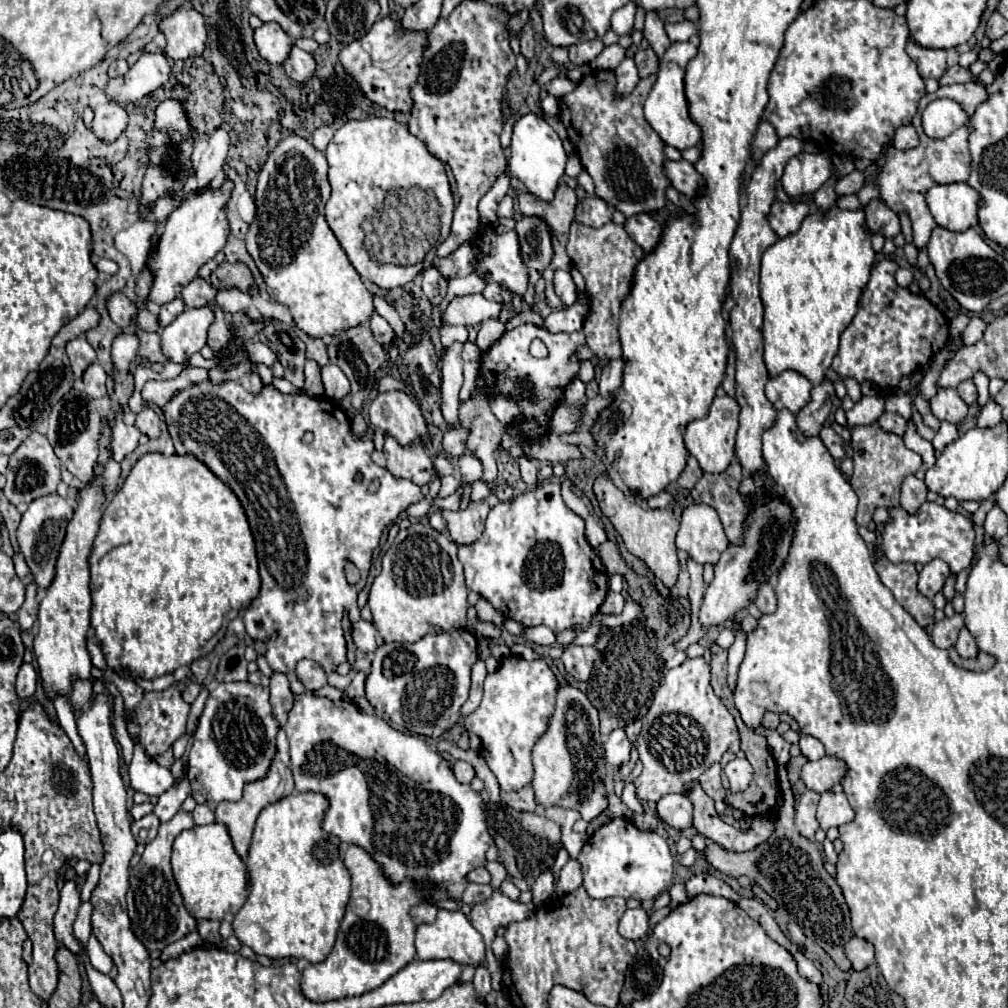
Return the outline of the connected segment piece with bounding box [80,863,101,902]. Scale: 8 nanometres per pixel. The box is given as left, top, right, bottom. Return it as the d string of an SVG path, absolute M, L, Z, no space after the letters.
M92 863L90 871L87 875L87 878L82 886L80 891L80 897L82 902L89 901L91 898L92 891L96 887L99 877L100 877L100 864Z

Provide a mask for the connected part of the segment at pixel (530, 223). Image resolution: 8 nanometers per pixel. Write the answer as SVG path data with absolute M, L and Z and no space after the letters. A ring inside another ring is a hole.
M522 217L522 221L516 223L516 233L520 239L520 249L522 249L522 259L530 269L530 281L528 281L528 291L524 295L524 301L534 307L534 295L532 287L534 283L542 277L542 271L550 265L552 259L552 249L550 249L550 231L548 225L538 219L538 217Z

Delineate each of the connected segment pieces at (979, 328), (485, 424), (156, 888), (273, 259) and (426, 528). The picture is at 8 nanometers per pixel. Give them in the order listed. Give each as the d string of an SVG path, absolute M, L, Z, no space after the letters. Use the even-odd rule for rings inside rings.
M974 315L974 317L970 319L970 323L968 323L968 327L964 329L964 345L976 343L976 341L982 337L984 329L986 329L986 323L984 323L978 315Z
M476 375L476 385L470 397L460 405L460 423L470 429L468 449L484 465L482 479L494 481L498 473L494 461L494 449L500 443L506 427L490 411L490 401L488 395L484 395L484 387L480 387L480 395L476 395L476 387L480 387L480 375Z
M178 811L168 823L162 823L154 841L150 841L142 853L142 859L130 871L130 889L128 889L128 915L132 919L132 929L136 937L146 945L146 949L164 949L166 945L186 937L192 929L196 929L196 919L186 911L180 891L176 887L172 869L170 869L170 853L172 843L180 831L192 829L194 817L188 811Z
M288 135L286 139L282 139L270 153L258 175L258 187L254 195L258 231L254 231L248 239L248 253L252 255L256 267L260 269L268 285L268 295L278 303L286 305L296 325L312 337L338 335L340 331L368 323L368 319L372 319L372 315L376 313L374 295L366 289L360 275L350 265L346 253L342 251L338 239L334 237L324 219L324 207L330 199L330 183L326 173L326 155L318 151L308 139L298 135Z
M410 525L404 533L396 537L392 547L386 551L382 557L382 573L376 577L370 597L368 597L368 607L372 609L374 615L374 625L384 641L418 641L424 635L434 635L440 631L456 631L466 627L466 585L464 585L464 569L462 563L456 557L456 543L452 543L444 533L432 529L430 525Z

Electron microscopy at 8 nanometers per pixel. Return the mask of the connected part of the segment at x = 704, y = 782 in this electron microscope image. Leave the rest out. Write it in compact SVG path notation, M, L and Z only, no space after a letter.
M714 763L714 765L712 765L708 771L704 771L704 775L700 777L700 785L702 785L702 789L704 789L714 801L724 799L724 795L726 795L724 787L720 785L720 773L722 773L720 763Z

